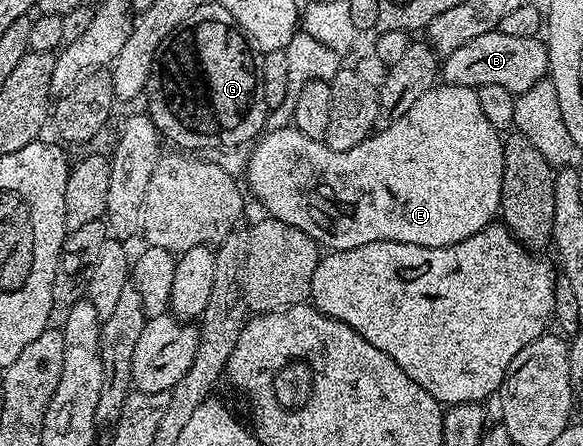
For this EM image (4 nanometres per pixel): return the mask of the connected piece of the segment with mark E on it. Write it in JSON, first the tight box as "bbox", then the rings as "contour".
{"bbox":[244,82,504,252],"contour":[[[439,82],[424,94],[420,94],[416,102],[412,102],[412,110],[408,110],[408,114],[396,118],[396,122],[392,122],[386,128],[378,128],[371,132],[367,140],[360,142],[360,146],[352,146],[352,150],[332,150],[323,141],[308,138],[308,134],[304,134],[293,126],[267,131],[249,149],[248,159],[244,165],[244,177],[246,176],[247,184],[245,187],[248,192],[248,187],[250,187],[249,195],[266,207],[267,217],[284,222],[288,226],[296,226],[296,230],[304,230],[304,234],[308,234],[326,250],[335,252],[352,250],[356,246],[368,246],[368,242],[384,242],[385,240],[433,248],[452,246],[456,242],[464,242],[464,238],[472,238],[472,234],[484,230],[484,226],[488,226],[499,215],[502,203],[502,175],[504,174],[503,143],[499,129],[494,128],[492,122],[488,122],[488,118],[484,118],[484,113],[480,111],[480,98],[475,89]]]}

